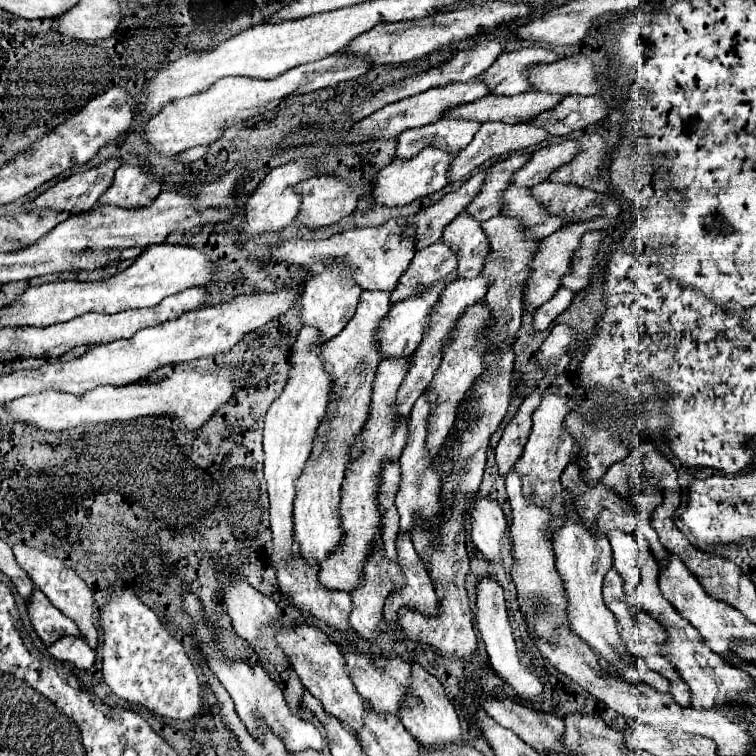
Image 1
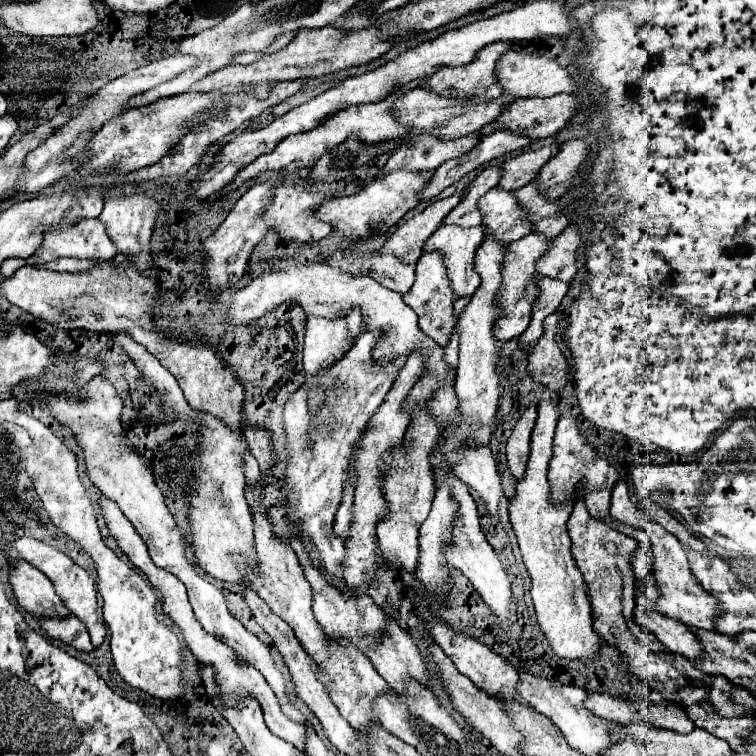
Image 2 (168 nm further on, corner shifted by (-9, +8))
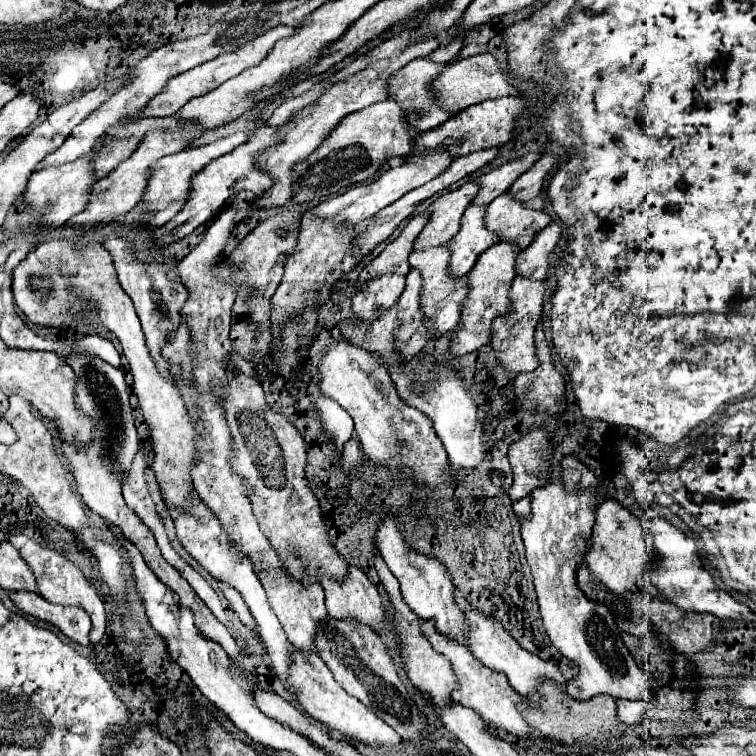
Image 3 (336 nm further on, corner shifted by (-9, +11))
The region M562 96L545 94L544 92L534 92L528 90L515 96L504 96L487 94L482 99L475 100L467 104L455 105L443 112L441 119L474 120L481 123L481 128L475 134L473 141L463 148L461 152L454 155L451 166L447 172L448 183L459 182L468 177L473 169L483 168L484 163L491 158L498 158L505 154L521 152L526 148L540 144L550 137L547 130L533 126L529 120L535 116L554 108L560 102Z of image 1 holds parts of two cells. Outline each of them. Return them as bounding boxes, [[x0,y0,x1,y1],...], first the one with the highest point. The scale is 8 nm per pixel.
[[441,90,562,124],[447,122,550,183]]

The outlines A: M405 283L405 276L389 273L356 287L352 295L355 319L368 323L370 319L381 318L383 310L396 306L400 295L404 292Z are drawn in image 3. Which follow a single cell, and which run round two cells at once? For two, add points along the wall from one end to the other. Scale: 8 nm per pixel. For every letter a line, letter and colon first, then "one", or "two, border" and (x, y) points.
A: one

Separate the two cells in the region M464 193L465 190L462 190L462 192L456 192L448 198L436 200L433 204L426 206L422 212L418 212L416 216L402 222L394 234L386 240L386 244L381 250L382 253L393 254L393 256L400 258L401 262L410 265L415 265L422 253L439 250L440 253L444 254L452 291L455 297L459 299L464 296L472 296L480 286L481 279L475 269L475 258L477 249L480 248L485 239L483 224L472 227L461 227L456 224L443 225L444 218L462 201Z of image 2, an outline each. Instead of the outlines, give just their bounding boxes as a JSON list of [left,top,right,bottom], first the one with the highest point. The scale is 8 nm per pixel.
[[381,190,465,265],[424,224,485,298]]

